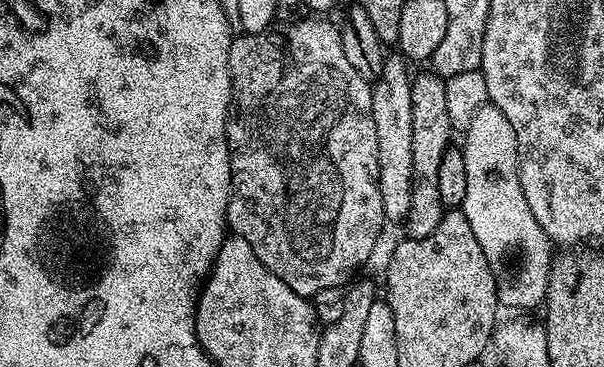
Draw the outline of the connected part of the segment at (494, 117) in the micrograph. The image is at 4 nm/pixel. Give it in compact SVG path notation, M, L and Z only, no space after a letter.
M489 104L474 112L474 120L470 120L470 128L463 131L462 138L466 160L466 200L462 209L466 220L470 220L470 229L474 231L478 244L482 244L488 261L493 264L499 264L515 250L520 253L520 271L512 286L499 287L499 305L516 310L512 312L543 307L544 297L548 295L548 275L554 261L554 246L546 232L542 232L538 220L534 220L530 204L526 204L526 192L522 192L520 183L514 128L510 128L510 120L502 116L497 106Z

